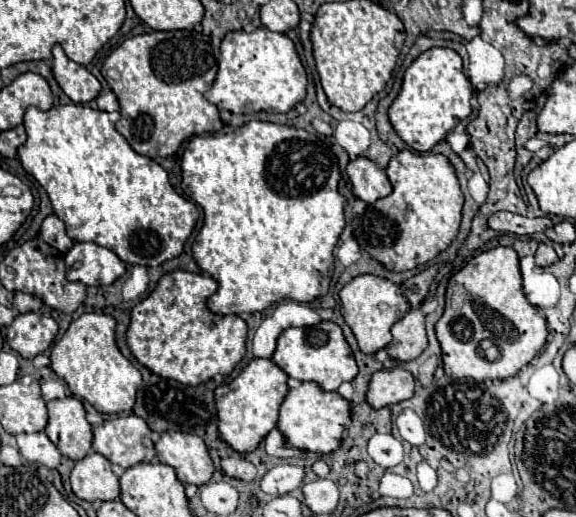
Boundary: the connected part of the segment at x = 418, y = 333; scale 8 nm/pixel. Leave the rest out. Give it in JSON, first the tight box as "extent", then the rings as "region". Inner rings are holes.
{"extent":[386,309,426,361],"region":[[[410,309],[392,327],[392,341],[386,347],[386,353],[394,361],[412,361],[426,349],[426,345],[424,313],[420,309]]]}

